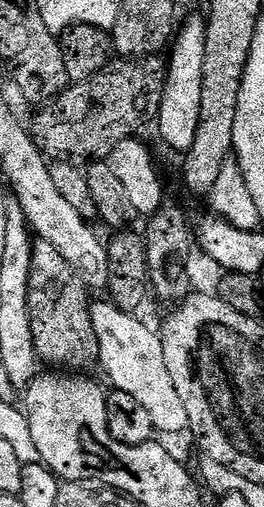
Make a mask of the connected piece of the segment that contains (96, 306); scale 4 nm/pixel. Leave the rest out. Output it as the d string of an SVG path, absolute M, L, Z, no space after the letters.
M93 300L90 305L94 335L98 335L100 344L99 368L104 368L105 375L112 380L113 390L126 391L126 395L142 403L154 422L157 434L183 434L188 427L186 407L174 388L174 379L170 379L170 370L166 368L166 355L162 355L159 332L143 325L136 315L113 305L111 300L103 300Z

